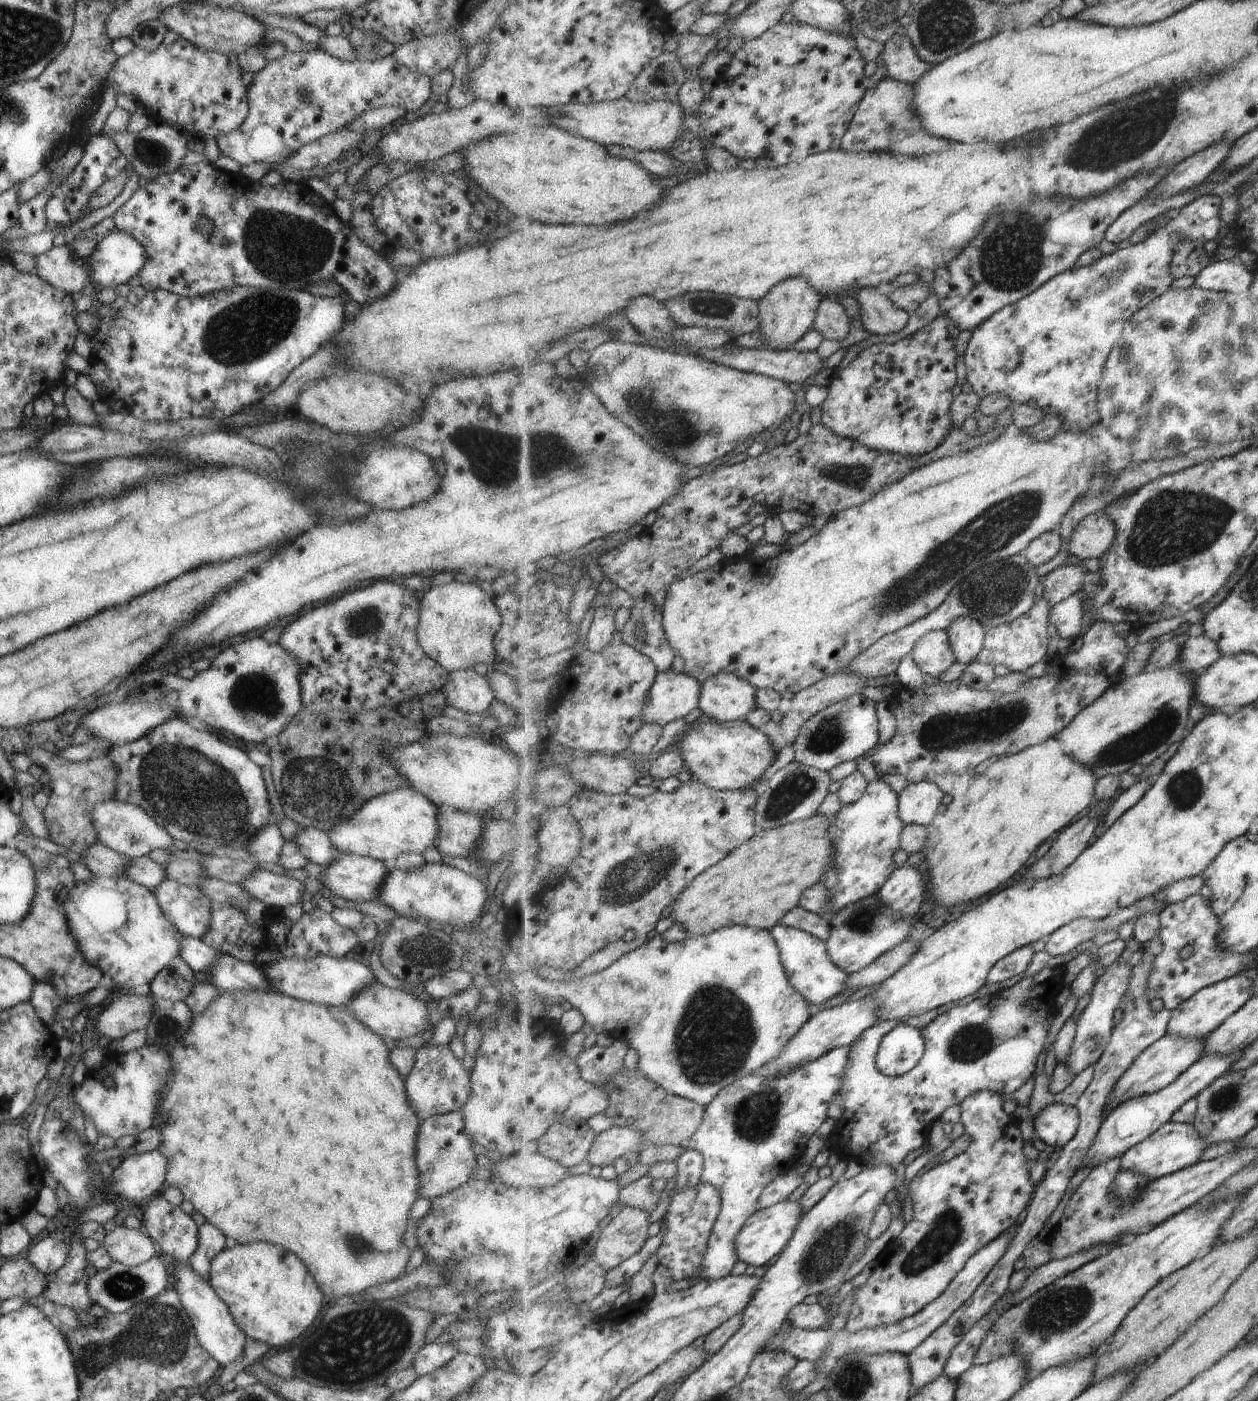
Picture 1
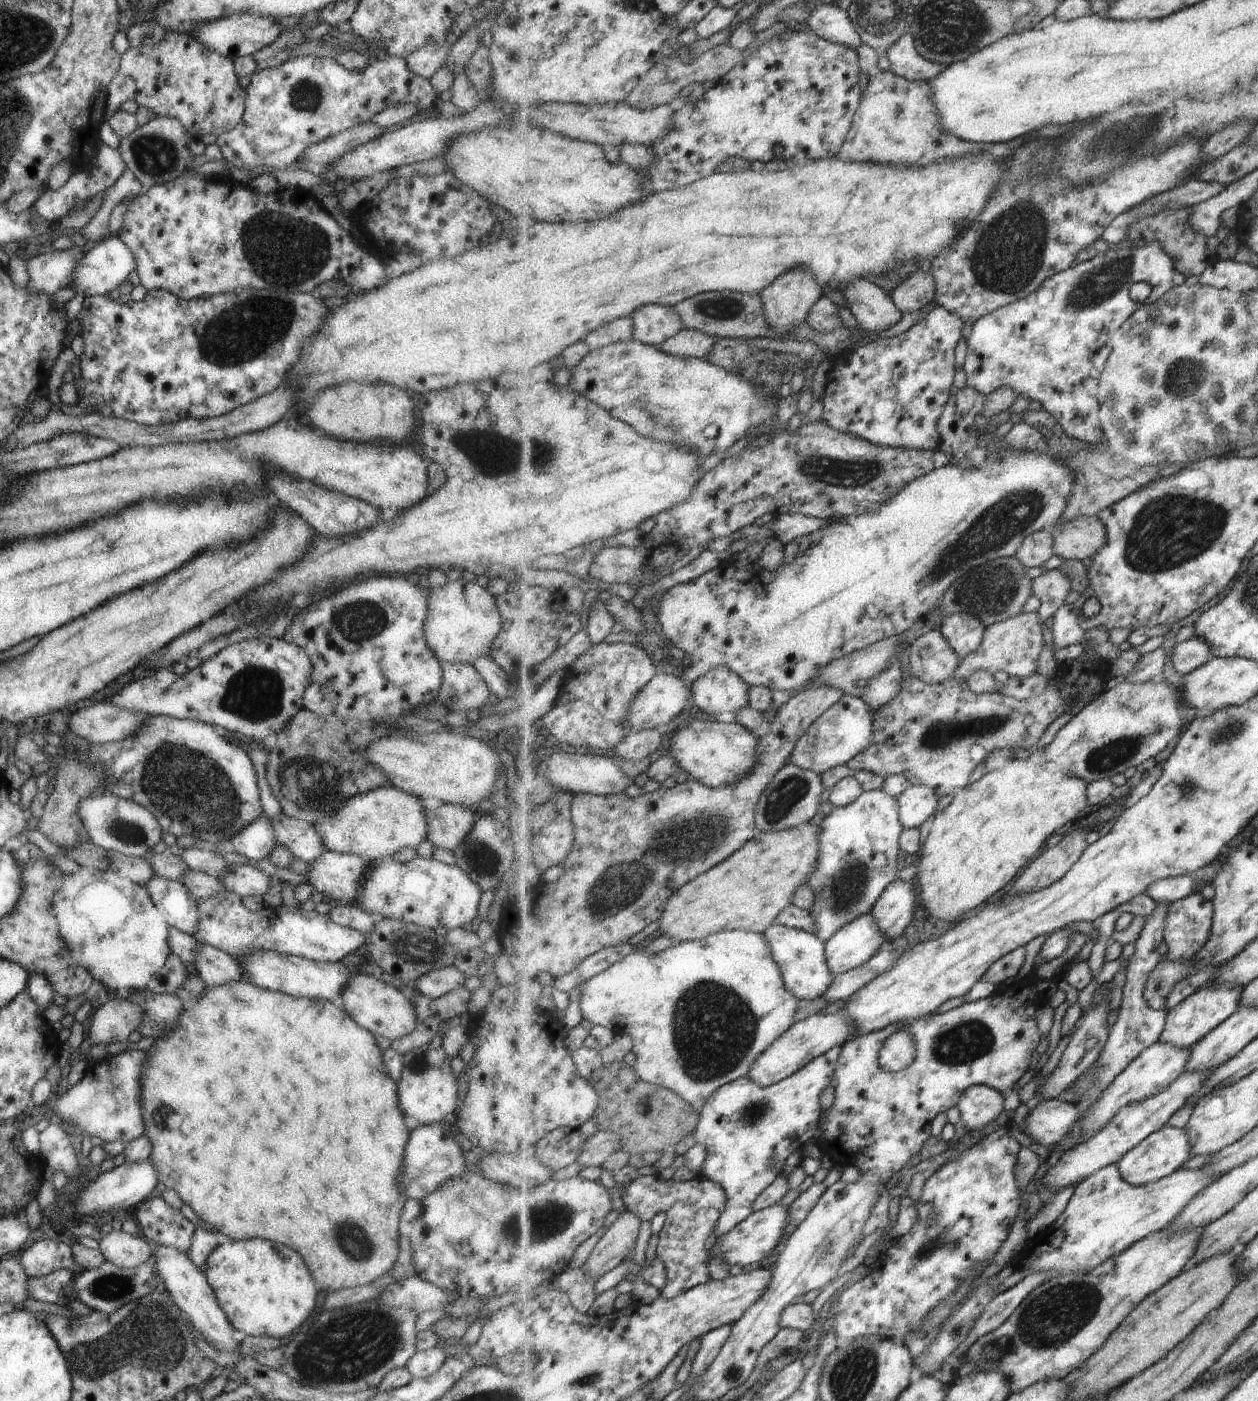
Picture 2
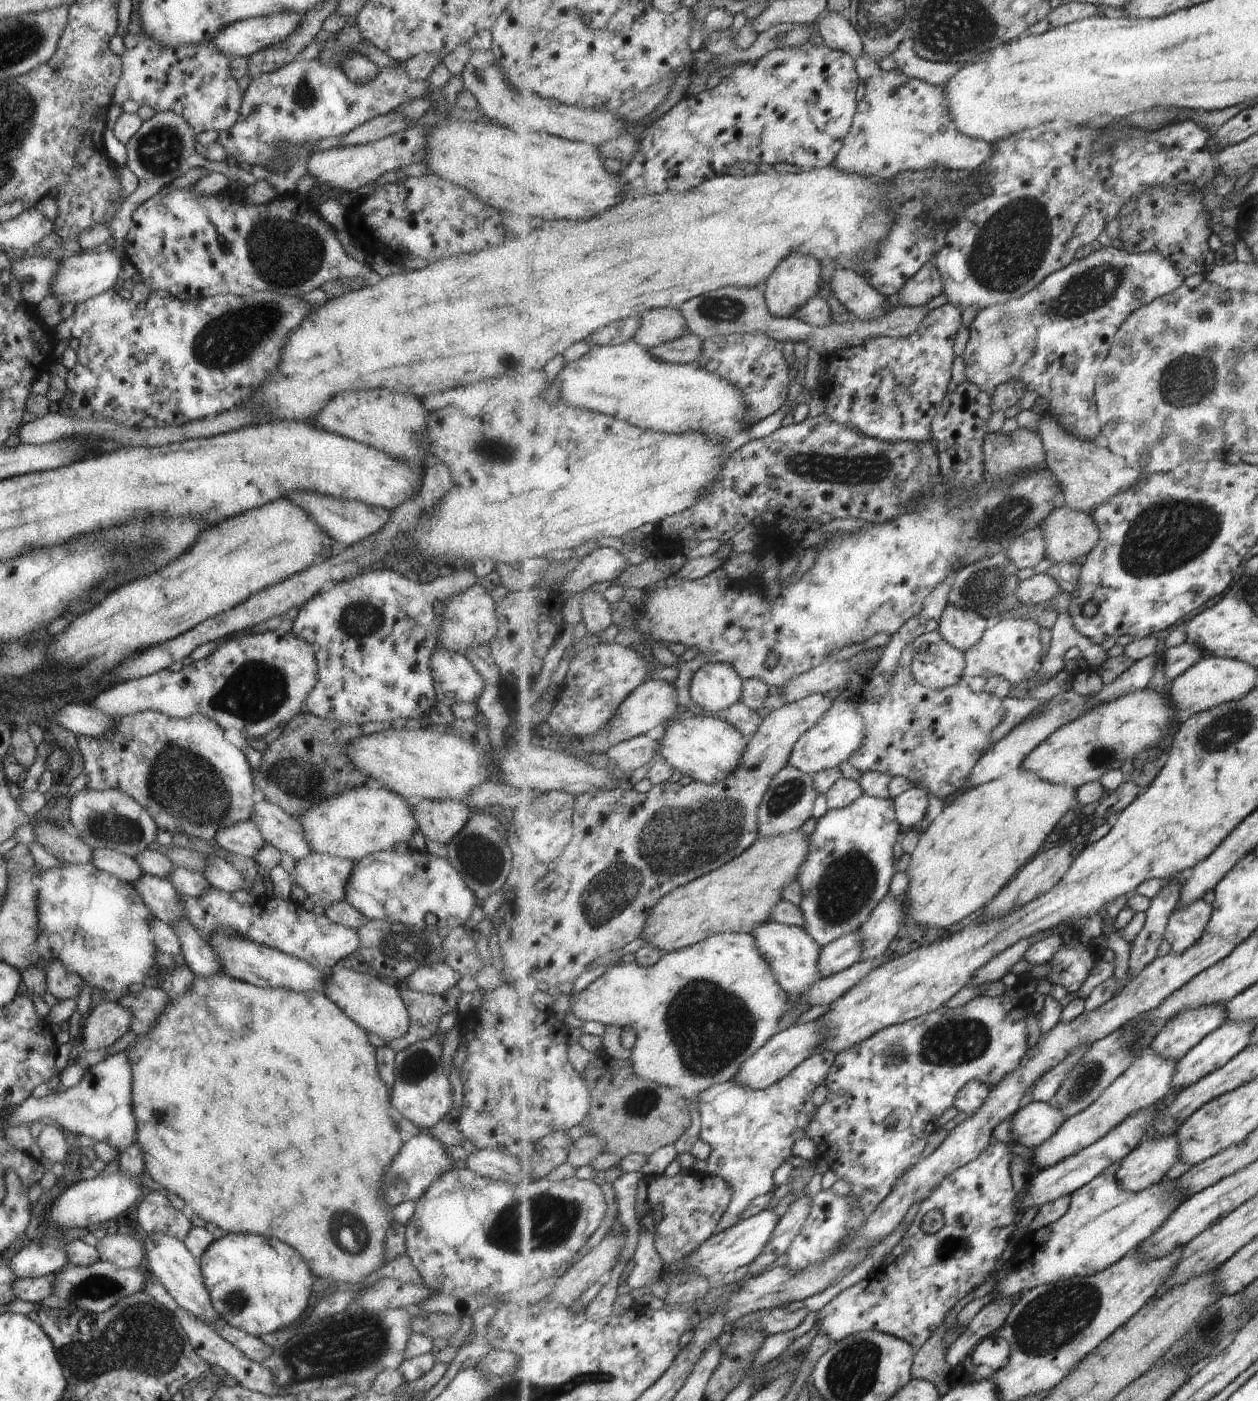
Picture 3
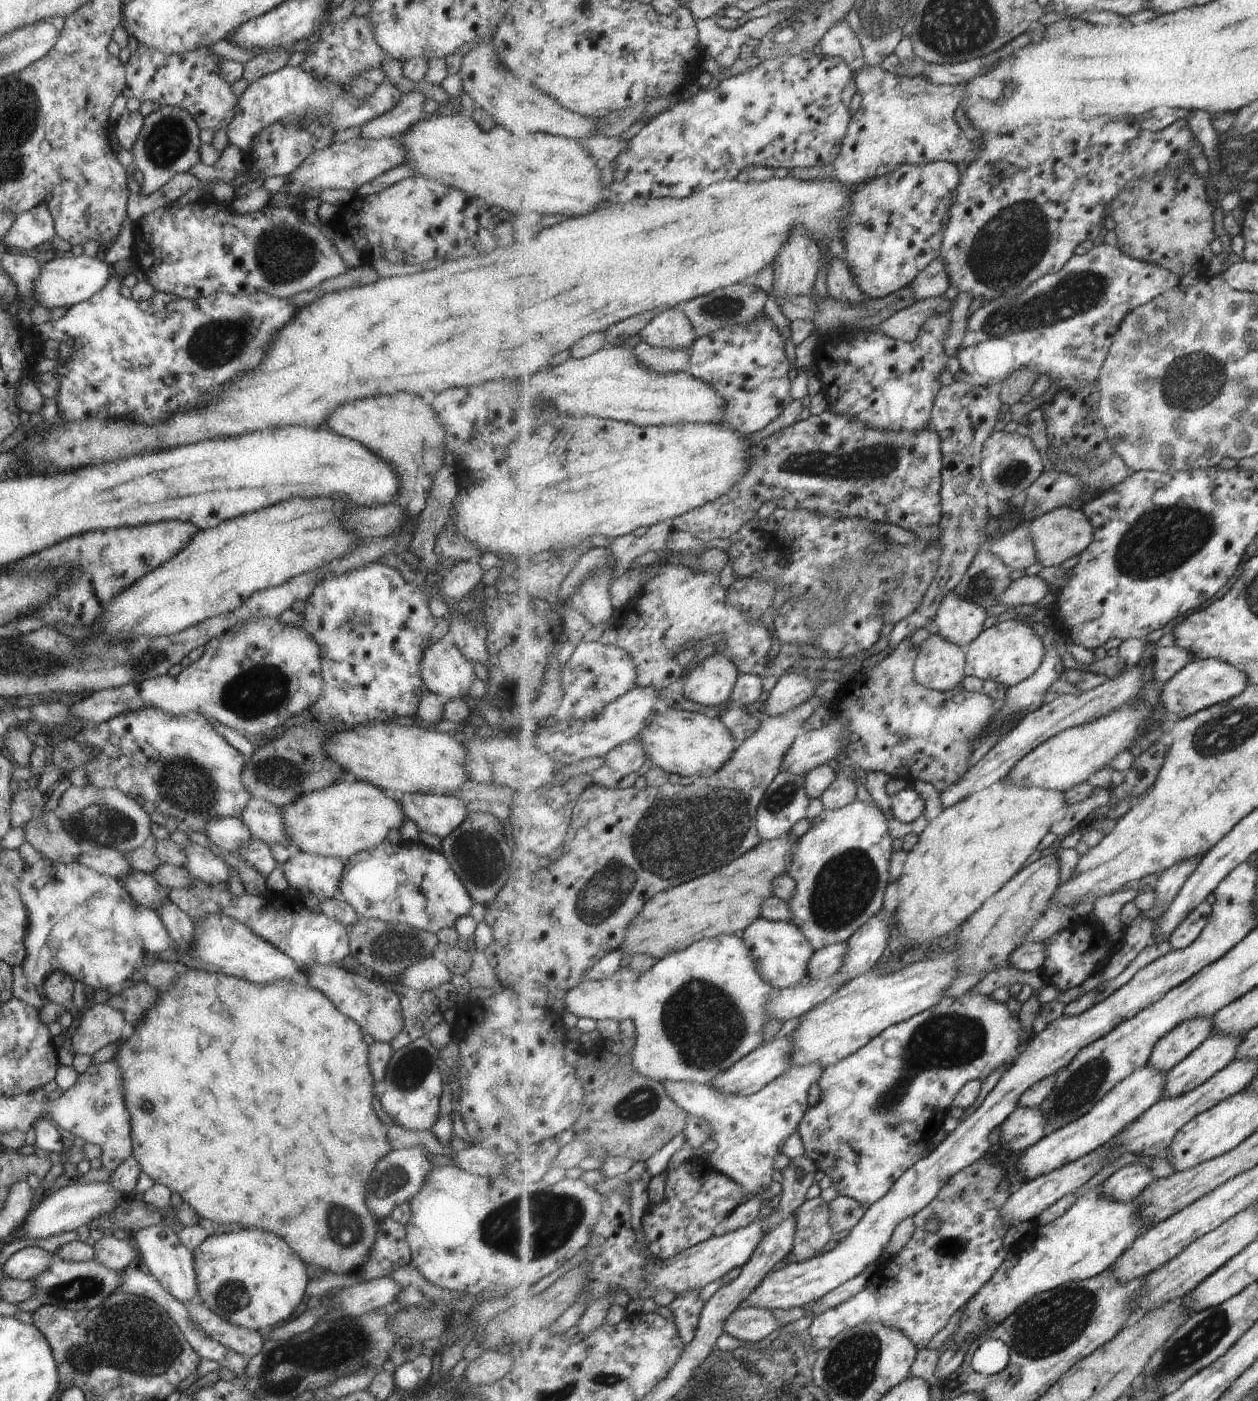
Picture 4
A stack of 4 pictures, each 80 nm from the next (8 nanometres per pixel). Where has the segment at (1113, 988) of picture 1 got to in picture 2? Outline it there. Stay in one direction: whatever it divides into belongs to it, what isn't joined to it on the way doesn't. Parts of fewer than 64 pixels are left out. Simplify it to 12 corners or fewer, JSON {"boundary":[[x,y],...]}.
{"boundary":[[1108,1002],[1092,1008],[1070,1038],[1042,1097],[1057,1099],[1102,1056]]}

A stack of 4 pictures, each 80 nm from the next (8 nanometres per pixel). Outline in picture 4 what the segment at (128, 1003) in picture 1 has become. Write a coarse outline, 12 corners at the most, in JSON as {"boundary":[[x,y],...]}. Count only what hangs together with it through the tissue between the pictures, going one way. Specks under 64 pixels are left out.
{"boundary":[[105,1003],[78,1016],[71,1048],[93,1055],[122,1036],[122,1014]]}

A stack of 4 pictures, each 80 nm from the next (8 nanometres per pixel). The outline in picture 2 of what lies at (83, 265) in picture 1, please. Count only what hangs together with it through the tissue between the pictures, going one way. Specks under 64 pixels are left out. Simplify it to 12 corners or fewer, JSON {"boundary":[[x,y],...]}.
{"boundary":[[73,246],[26,260],[26,288],[50,295],[69,287]]}

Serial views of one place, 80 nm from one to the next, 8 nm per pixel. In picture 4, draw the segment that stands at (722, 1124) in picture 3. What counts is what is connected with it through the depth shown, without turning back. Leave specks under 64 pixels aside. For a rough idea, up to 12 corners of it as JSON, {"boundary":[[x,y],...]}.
{"boundary":[[821,1065],[746,1097],[663,1081],[718,1149],[707,1165],[758,1196],[811,1107]]}

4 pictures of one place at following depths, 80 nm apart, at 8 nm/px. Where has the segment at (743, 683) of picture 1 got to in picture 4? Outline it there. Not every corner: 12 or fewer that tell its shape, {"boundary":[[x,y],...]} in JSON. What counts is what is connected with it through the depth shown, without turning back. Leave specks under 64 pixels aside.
{"boundary":[[714,653],[684,673],[682,694],[730,702],[740,670]]}

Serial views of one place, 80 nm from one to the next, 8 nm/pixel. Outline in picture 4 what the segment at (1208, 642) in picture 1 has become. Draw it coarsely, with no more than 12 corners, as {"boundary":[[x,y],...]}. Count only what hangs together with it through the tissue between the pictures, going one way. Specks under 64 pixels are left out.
{"boundary":[[1172,645],[1153,651],[1151,679],[1166,683],[1192,660]]}

